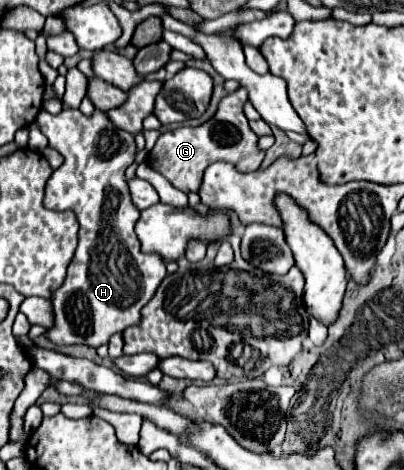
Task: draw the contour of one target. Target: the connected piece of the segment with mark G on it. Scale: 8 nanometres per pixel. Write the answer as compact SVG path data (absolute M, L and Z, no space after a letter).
M241 85L237 91L225 95L219 101L215 115L199 127L179 127L173 131L165 131L159 135L153 151L147 157L151 169L161 173L175 189L183 193L197 193L203 183L203 171L215 161L229 161L241 173L257 171L265 151L259 149L259 137L247 123L243 113L243 105L247 101L247 89Z

